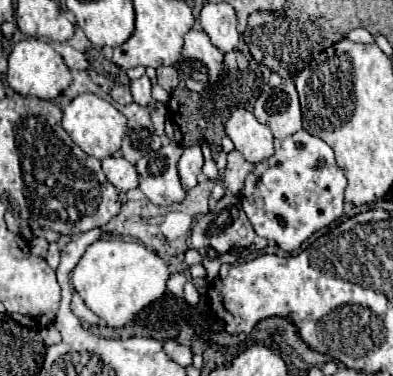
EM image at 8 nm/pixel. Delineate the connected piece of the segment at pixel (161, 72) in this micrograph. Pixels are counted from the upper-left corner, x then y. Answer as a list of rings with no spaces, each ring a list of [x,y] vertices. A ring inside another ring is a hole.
[[[160,66],[156,70],[156,78],[158,78],[158,84],[166,90],[166,92],[172,92],[176,86],[178,86],[178,74],[176,74],[176,68],[174,66]]]

